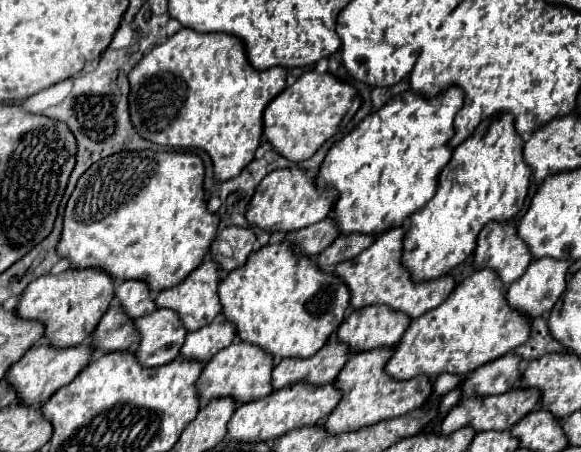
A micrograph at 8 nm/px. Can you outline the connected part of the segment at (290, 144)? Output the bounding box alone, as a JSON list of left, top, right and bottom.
[264,71,360,163]

